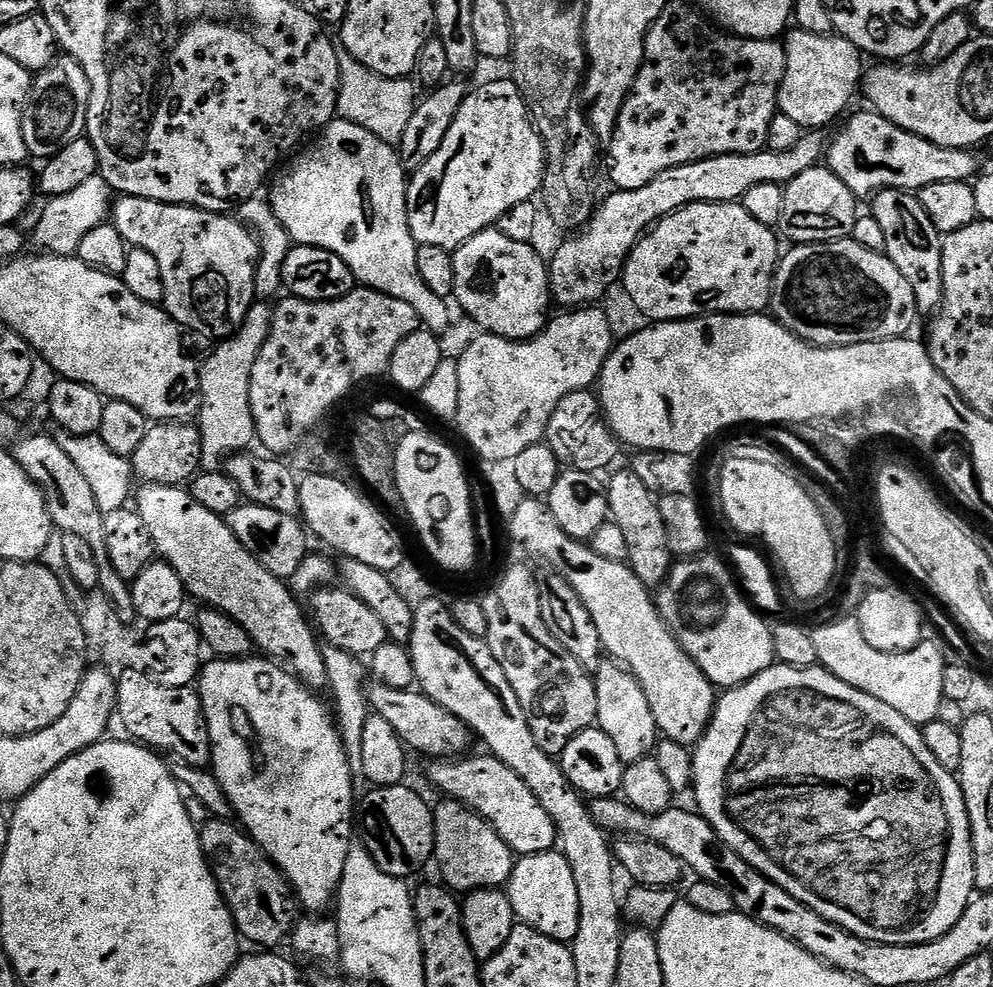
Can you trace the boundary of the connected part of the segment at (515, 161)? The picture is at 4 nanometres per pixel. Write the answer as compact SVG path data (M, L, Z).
M510 78L492 80L481 88L467 93L454 118L442 146L426 158L418 171L411 173L408 181L408 225L417 245L438 246L455 250L462 247L474 234L493 227L518 202L533 199L544 187L546 157L544 143L532 124L526 102L518 86Z

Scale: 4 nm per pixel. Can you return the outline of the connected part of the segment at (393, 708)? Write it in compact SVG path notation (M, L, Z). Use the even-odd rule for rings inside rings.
M372 682L368 684L368 707L375 715L386 718L390 726L394 726L398 738L413 753L416 751L424 756L432 756L428 758L460 758L471 749L468 747L472 740L474 744L474 733L466 726L466 722L462 722L462 718L450 714L450 710L438 706L438 702L419 690Z

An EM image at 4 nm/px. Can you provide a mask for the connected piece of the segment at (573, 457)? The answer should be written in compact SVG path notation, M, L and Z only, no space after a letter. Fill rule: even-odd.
M595 391L566 394L550 418L546 443L552 447L561 465L577 472L603 473L603 468L616 456L618 441L600 410L600 398Z

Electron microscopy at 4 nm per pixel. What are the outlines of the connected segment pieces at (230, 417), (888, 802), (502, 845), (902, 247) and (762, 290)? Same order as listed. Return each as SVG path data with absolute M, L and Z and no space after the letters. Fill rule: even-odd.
M268 302L253 303L244 319L244 325L227 340L217 343L212 357L199 369L200 374L200 415L198 427L202 438L201 465L208 470L216 470L227 461L229 456L235 456L253 447L256 440L256 427L254 426L254 414L250 414L250 370L254 370L254 362L266 342L266 338L272 329L273 305Z
M777 662L745 684L727 689L716 701L712 721L708 723L704 736L694 745L692 761L695 807L706 818L706 822L714 826L718 838L722 838L722 842L726 842L730 850L750 862L754 870L798 898L798 902L810 906L810 910L858 938L879 944L925 944L937 940L950 931L958 918L962 918L966 906L974 898L977 887L974 878L976 859L972 849L972 827L959 779L947 772L938 763L938 758L934 758L934 754L930 754L930 746L926 746L924 733L917 725L902 718L902 714L898 714L894 706L886 706L886 702L870 698L870 694L842 682L842 678L823 666L795 668Z
M451 798L441 801L432 813L436 835L434 864L440 867L439 879L456 894L496 890L507 885L514 863L512 848L471 808Z
M887 188L871 197L870 214L882 226L882 238L886 238L884 252L902 270L902 278L910 282L914 290L914 302L917 313L939 313L940 303L944 300L944 283L942 282L942 250L944 241L942 233L930 222L926 206L922 206L919 195Z
M743 203L735 204L691 204L674 214L670 214L664 220L653 224L650 231L641 236L639 242L634 246L634 250L628 255L622 273L622 284L628 291L628 296L632 299L632 304L644 316L649 316L652 322L667 322L669 320L692 320L695 316L710 316L713 314L760 314L771 305L772 302L772 282L776 279L776 265L782 259L782 247L776 241L777 233L773 229L762 226L758 218L750 218L750 214L745 210Z

